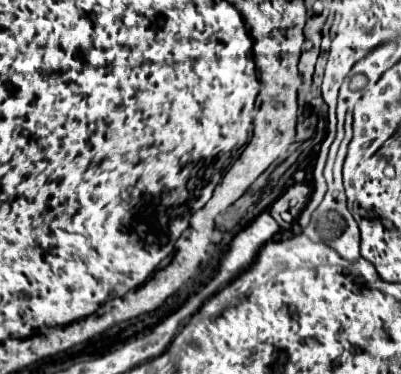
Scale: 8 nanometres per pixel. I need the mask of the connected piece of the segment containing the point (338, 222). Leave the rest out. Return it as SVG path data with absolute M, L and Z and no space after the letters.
M329 190L321 206L313 212L309 226L303 230L313 242L325 242L341 258L353 262L361 258L359 254L359 226L347 210L343 192Z

